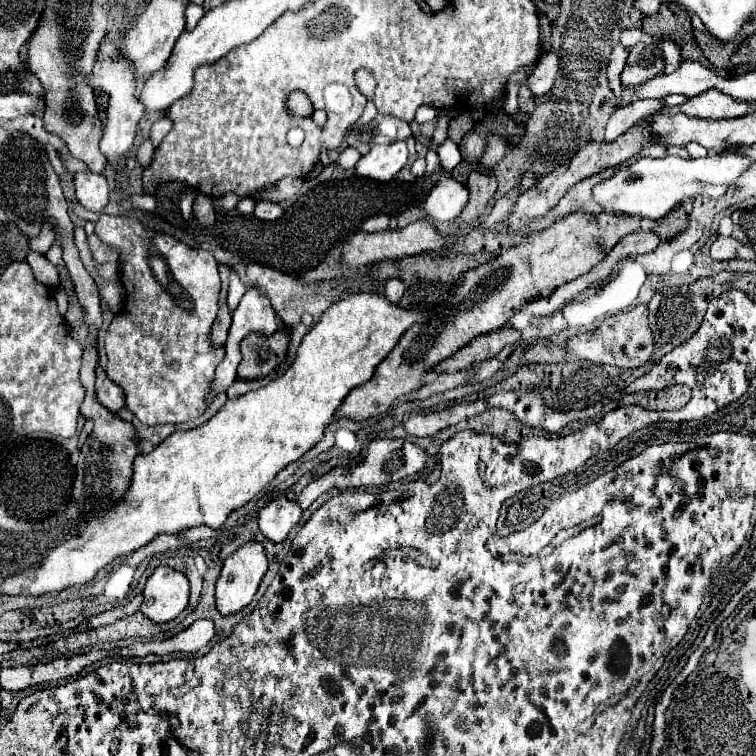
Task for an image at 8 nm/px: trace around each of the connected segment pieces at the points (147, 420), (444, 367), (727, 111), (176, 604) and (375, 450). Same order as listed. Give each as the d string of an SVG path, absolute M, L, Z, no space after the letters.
M100 216L100 220L96 222L96 234L100 236L100 240L104 240L104 244L114 246L120 250L120 270L122 270L122 284L126 288L126 302L124 302L124 310L120 314L114 316L108 332L106 332L106 356L108 356L108 364L106 364L106 374L112 382L116 382L124 394L126 394L126 406L136 414L136 418L144 424L168 424L168 422L188 422L192 418L198 418L200 414L204 414L204 410L210 406L212 402L212 382L214 382L214 370L216 366L222 362L224 358L224 346L214 346L210 340L210 328L214 324L216 312L218 312L218 292L220 292L220 276L218 276L218 262L212 256L210 250L204 248L190 248L188 244L176 240L170 234L162 234L162 232L154 232L150 228L146 228L142 222L134 220L134 218L122 218L122 216Z
M504 326L496 332L490 332L488 336L476 336L476 340L472 340L472 344L460 348L460 352L456 352L456 356L450 356L448 360L436 364L434 372L456 372L456 370L468 368L480 360L496 356L506 344L514 344L518 338L520 338L520 334L508 326Z
M708 90L702 96L694 96L690 98L686 104L682 106L662 106L658 112L648 114L646 118L652 120L652 116L658 116L660 112L666 112L666 116L674 116L678 112L684 112L686 116L692 118L704 118L704 120L722 120L722 118L738 118L750 112L748 102L738 102L732 100L730 96L724 96L722 92L716 90Z
M158 566L144 588L142 614L152 622L168 622L188 606L190 584L184 572Z
M374 438L370 444L368 444L368 450L366 450L366 458L364 462L360 462L358 466L350 468L348 472L346 470L332 470L328 474L324 474L320 480L314 480L310 482L296 498L296 502L300 504L302 510L306 510L318 496L322 496L324 492L332 490L332 488L358 488L358 486L382 486L382 484L388 484L388 482L398 482L398 480L404 480L416 472L420 472L426 464L426 452L412 444L412 442L402 442L400 446L400 438Z

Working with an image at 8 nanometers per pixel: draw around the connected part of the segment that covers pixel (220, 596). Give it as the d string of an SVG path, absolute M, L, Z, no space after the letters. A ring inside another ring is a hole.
M248 542L224 560L216 580L216 604L220 614L236 614L248 606L268 568L260 542Z

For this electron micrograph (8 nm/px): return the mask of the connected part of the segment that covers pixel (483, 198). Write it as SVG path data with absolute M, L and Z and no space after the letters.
M470 172L466 186L468 186L470 198L468 198L468 204L464 206L464 210L460 212L460 216L456 218L456 222L460 222L460 224L474 222L486 210L488 200L496 192L496 178L492 174Z

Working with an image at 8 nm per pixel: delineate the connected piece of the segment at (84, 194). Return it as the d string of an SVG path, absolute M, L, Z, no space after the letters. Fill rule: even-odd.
M90 170L74 174L74 188L78 202L92 212L100 212L108 204L108 182L102 174L94 174Z

